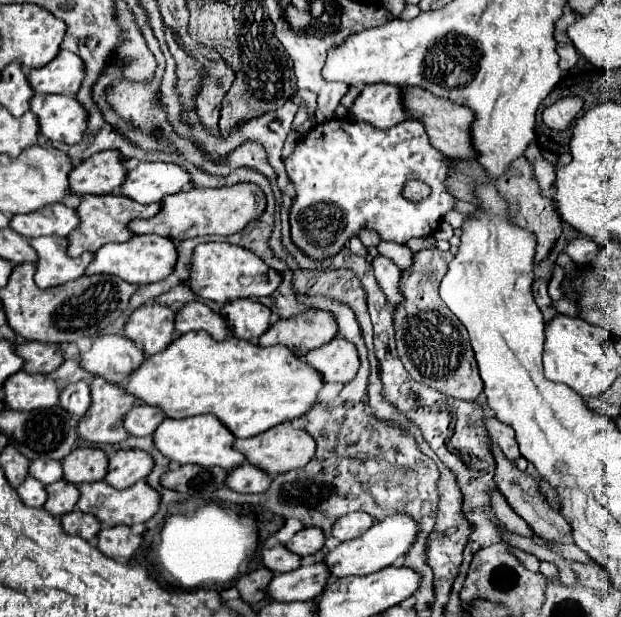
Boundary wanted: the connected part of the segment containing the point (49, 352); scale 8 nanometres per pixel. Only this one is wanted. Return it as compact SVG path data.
M21 342L17 344L17 354L25 358L25 368L49 368L49 370L27 370L31 374L51 374L63 362L63 354L59 354L57 344L43 344L43 342Z

